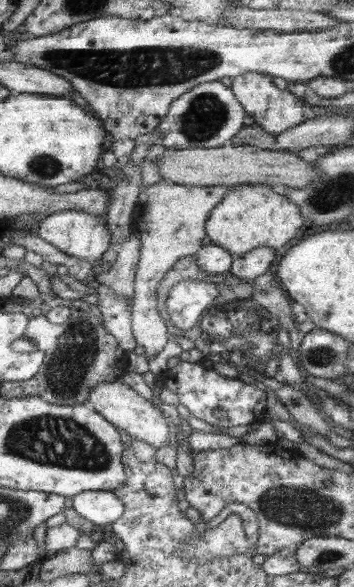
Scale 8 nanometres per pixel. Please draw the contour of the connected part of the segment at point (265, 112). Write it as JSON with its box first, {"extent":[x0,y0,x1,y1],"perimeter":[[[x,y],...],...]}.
{"extent":[231,72,320,135],"perimeter":[[[250,72],[232,80],[231,89],[249,116],[253,118],[254,124],[260,125],[272,134],[279,135],[289,128],[294,128],[311,118],[320,116],[316,108],[306,103],[303,97],[295,96],[288,89],[277,88],[276,84],[272,82],[272,77],[258,72]]]}

